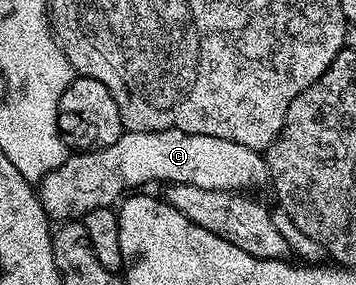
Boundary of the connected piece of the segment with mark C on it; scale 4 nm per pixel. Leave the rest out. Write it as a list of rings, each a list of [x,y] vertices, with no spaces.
[[[125,131],[114,145],[69,154],[64,163],[58,165],[58,169],[39,181],[38,194],[49,220],[76,221],[99,207],[112,207],[125,193],[143,188],[140,186],[151,179],[156,183],[164,183],[163,185],[185,183],[198,185],[202,189],[237,193],[252,193],[255,187],[267,188],[270,183],[267,158],[254,149],[246,149],[246,145],[238,145],[238,141],[226,141],[222,137],[206,137],[185,131]]]

